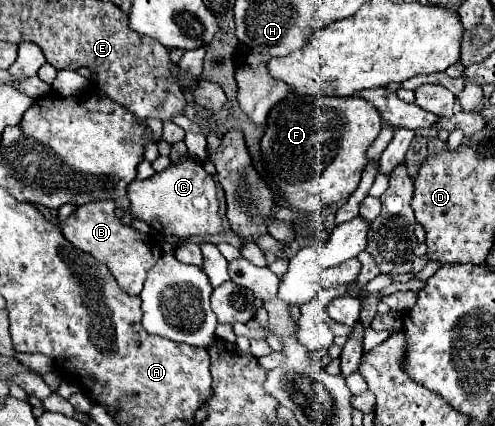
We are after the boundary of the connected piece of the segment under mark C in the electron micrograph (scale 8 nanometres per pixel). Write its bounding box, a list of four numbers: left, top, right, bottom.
[128,155,220,237]

